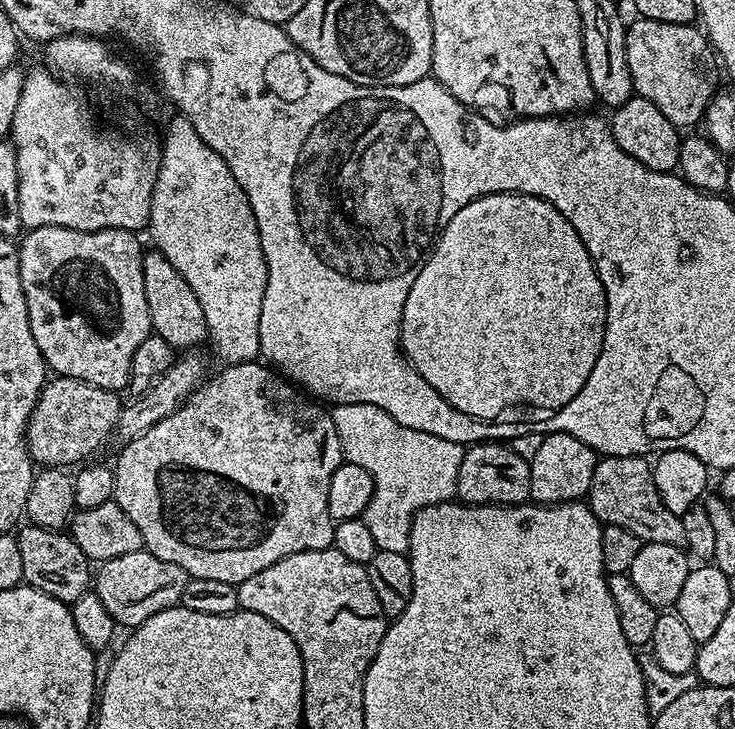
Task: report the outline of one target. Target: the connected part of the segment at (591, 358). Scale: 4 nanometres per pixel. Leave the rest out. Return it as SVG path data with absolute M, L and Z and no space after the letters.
M499 192L478 198L454 218L440 231L435 244L432 245L418 278L414 278L414 286L410 286L410 294L406 294L406 306L400 323L400 347L405 356L412 361L412 365L450 402L452 408L462 410L462 414L470 414L475 420L495 421L503 417L507 408L516 408L519 404L529 404L532 408L548 408L544 410L558 410L586 386L594 366L598 362L598 354L602 350L606 318L608 317L608 303L606 290L596 272L596 264L590 258L582 238L578 238L578 230L570 226L566 218L550 202L537 196L522 196L518 192Z

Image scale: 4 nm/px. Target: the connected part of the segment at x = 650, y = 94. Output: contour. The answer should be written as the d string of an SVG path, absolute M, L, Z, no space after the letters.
M643 18L633 21L627 25L624 34L633 93L646 98L646 102L654 102L674 127L695 129L692 127L703 121L704 112L718 87L718 57L708 43L707 35L692 24L654 22Z

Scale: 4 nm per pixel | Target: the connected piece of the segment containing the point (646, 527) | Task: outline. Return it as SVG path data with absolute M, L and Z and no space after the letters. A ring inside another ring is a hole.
M605 456L597 459L586 503L601 522L622 526L622 530L630 530L630 534L637 536L641 542L684 548L686 530L680 517L666 510L666 502L658 498L652 465L645 457Z

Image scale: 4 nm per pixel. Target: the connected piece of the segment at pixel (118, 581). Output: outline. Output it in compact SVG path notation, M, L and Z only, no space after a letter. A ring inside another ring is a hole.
M141 550L134 554L122 554L122 558L103 561L94 572L94 591L98 598L102 598L117 625L124 627L125 624L128 630L135 630L154 614L177 607L189 579L182 566L162 562L162 558L154 558L154 554Z

